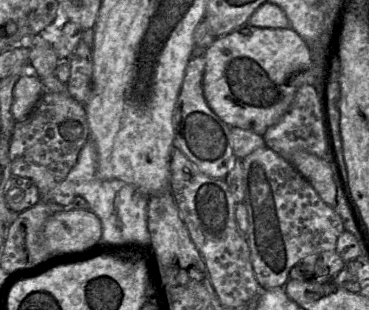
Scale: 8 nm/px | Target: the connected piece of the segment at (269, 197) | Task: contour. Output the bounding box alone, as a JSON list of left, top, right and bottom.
[242,146,344,290]

